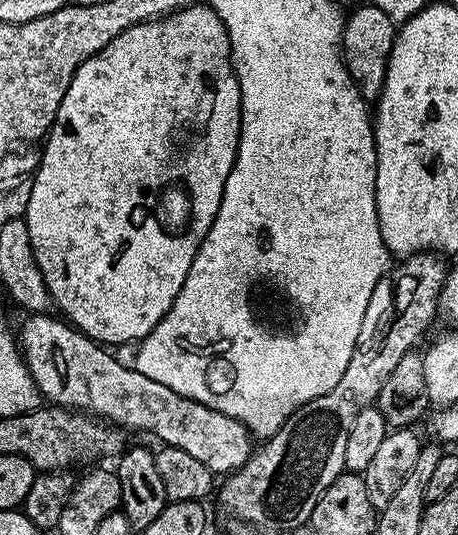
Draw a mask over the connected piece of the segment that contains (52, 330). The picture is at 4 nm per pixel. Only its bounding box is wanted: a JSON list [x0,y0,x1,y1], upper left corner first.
[17,313,252,477]

